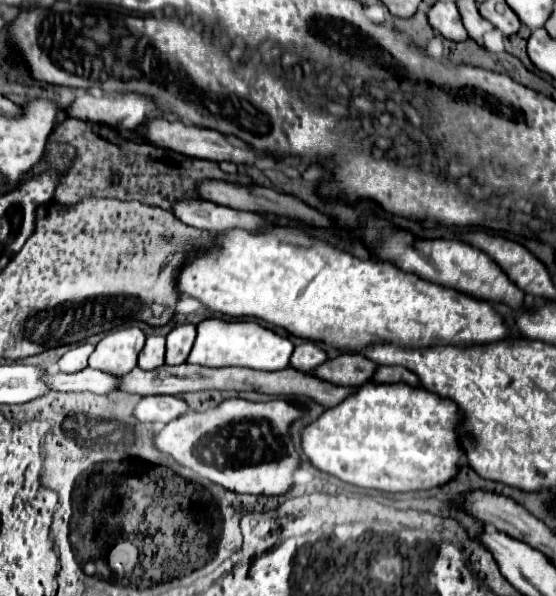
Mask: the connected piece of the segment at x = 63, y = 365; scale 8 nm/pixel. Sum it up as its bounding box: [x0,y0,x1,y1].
[56,344,94,374]

